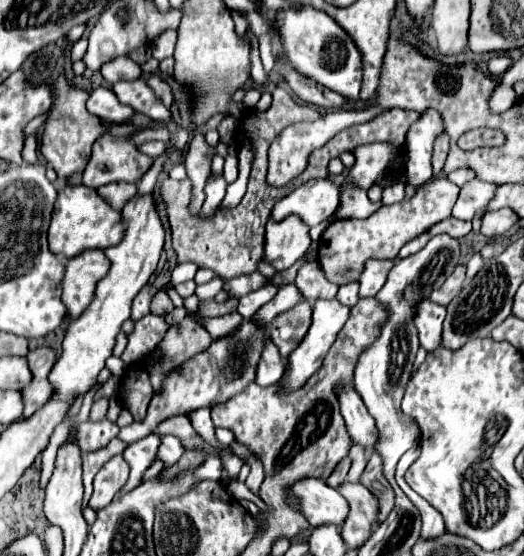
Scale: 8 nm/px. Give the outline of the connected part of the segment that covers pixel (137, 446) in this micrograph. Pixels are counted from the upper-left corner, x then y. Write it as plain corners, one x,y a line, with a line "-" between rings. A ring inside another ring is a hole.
148,435
146,439
140,439
140,441
134,441
130,443
124,451
122,451
122,457
126,459
126,463
130,465
130,479
126,481
126,485
122,487
120,495
132,491
140,479
142,479
142,473
148,469
148,465
156,459
156,449
160,445
160,435

